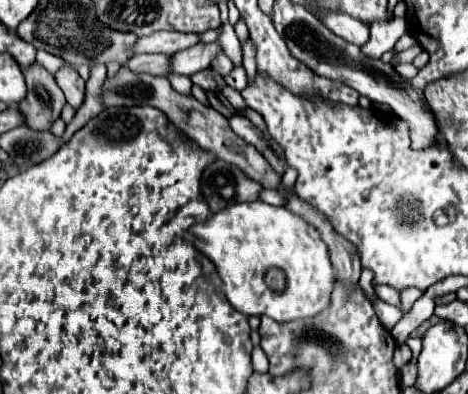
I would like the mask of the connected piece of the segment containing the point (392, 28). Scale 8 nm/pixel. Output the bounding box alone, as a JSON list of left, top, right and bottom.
[362,21,408,59]

